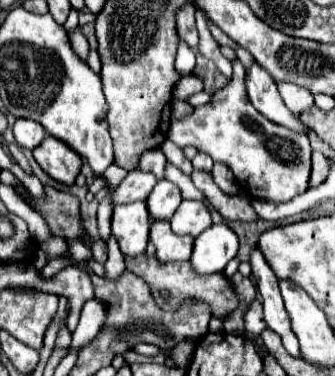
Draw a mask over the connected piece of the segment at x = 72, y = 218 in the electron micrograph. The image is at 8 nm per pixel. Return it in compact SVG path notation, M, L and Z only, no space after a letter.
M46 187L46 199L34 197L32 205L38 207L40 215L46 219L50 231L56 237L74 239L76 235L82 235L80 213L78 213L80 203L74 195Z

